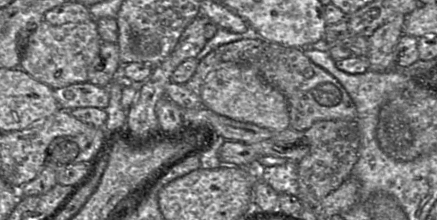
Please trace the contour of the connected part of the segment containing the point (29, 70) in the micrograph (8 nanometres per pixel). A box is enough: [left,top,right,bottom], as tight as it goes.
[19,19,102,90]

